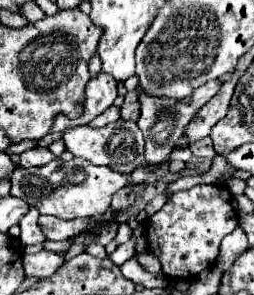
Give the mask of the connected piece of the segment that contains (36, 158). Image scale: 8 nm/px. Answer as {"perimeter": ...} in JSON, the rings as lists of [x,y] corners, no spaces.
{"perimeter":[[[33,147],[25,153],[21,153],[21,161],[19,161],[19,167],[43,167],[47,165],[49,161],[53,161],[53,153],[49,149],[43,149],[43,147]]]}

